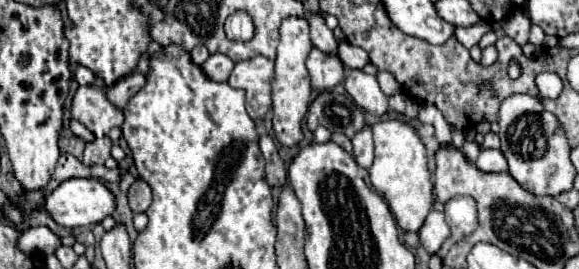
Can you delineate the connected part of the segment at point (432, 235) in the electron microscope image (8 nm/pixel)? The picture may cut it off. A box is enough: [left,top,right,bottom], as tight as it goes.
[419,211,449,253]

